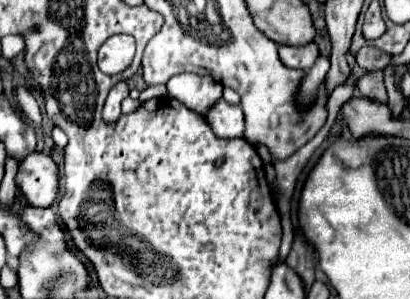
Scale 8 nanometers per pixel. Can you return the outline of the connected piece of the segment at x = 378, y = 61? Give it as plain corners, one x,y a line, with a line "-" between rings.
361,49
361,53
357,53
357,63
359,67
367,69
367,71
375,71
375,69
383,69
389,63
389,55
383,53
381,49

